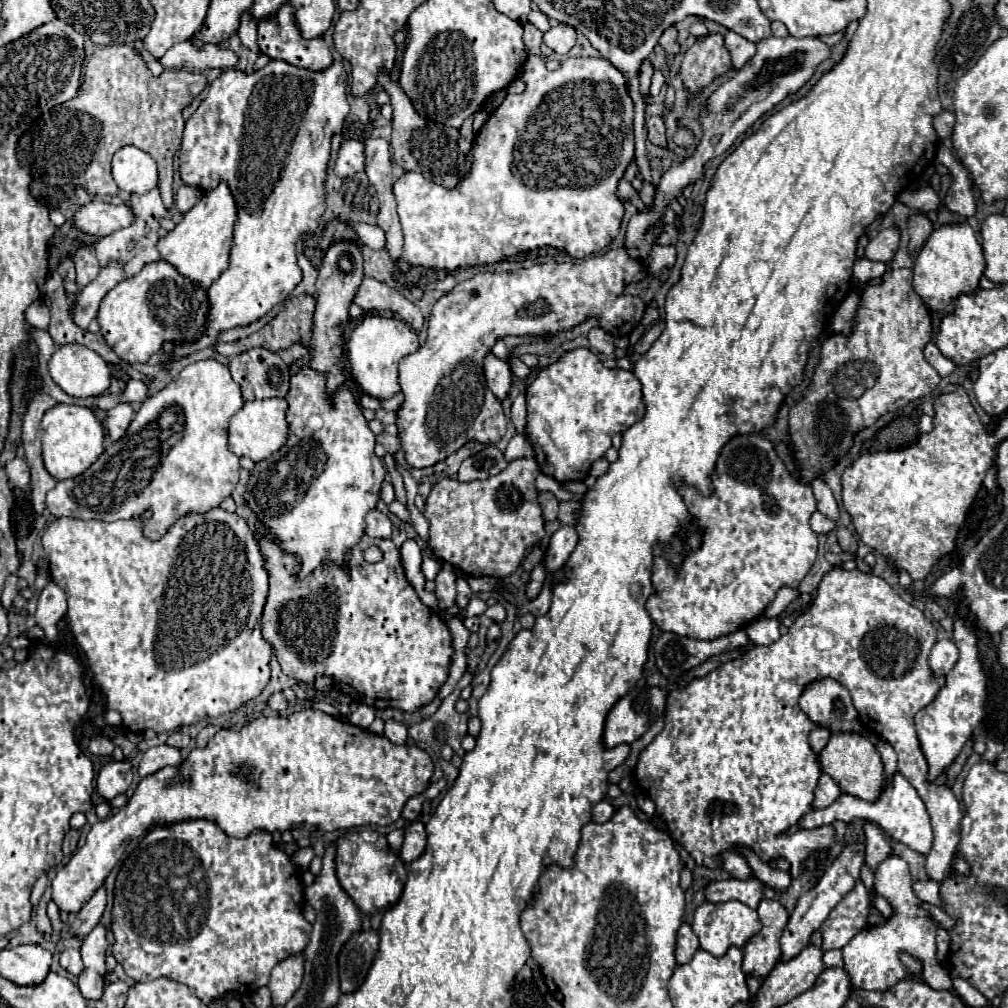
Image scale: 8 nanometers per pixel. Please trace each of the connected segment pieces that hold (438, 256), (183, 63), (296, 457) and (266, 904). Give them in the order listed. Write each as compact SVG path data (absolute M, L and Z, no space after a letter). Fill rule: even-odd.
M529 56L525 66L523 66L523 76L527 82L525 92L521 94L511 94L507 96L499 108L489 116L485 126L479 130L475 148L471 148L471 168L459 180L455 188L443 188L441 184L435 184L419 172L405 172L395 184L393 184L393 194L397 198L397 213L401 220L403 231L404 248L402 259L410 266L425 266L425 268L437 268L437 270L457 270L457 268L471 268L471 266L485 266L485 264L495 264L501 262L513 254L533 250L539 246L553 246L559 250L565 250L571 258L585 258L589 254L595 254L611 244L611 240L619 232L619 224L623 218L623 202L617 196L617 184L623 178L627 166L631 164L635 156L635 140L633 140L633 100L627 92L625 78L623 74L605 58L567 58L559 70L547 70L543 58L539 56Z
M189 40L171 46L161 58L161 66L165 70L209 70L209 68L233 68L237 66L237 56L231 50L221 46L203 46L197 48Z
M303 368L299 374L295 374L295 376L291 376L291 390L289 390L289 394L287 394L287 402L289 402L289 410L287 410L287 426L289 426L289 434L291 436L295 436L295 444L283 444L277 452L273 452L269 458L265 458L265 460L261 460L261 462L257 462L255 464L255 468L251 470L251 478L249 478L249 492L247 492L247 504L249 504L249 508L257 514L257 518L261 520L261 522L265 522L265 526L269 528L269 536L273 536L273 538L277 538L279 540L279 544L281 544L281 548L285 550L285 552L291 552L291 554L299 554L299 558L301 558L301 572L299 572L299 578L305 578L307 574L311 574L317 566L319 566L319 562L321 560L331 560L331 562L337 562L339 566L343 566L345 570L347 570L347 566L345 566L345 550L347 548L353 548L359 540L361 540L361 536L365 534L365 514L369 512L369 510L373 510L375 508L375 502L379 500L379 486L381 486L381 482L383 482L383 478L385 478L385 468L383 468L383 462L375 456L375 452L373 452L373 448L375 448L375 434L367 428L367 420L365 420L365 416L361 414L361 410L357 408L357 396L347 388L347 386L339 386L339 390L337 390L337 394L333 396L333 404L331 404L331 400L325 396L325 374L319 374L319 372L315 372L315 370L311 370L311 368Z
M185 820L169 826L155 826L145 834L139 846L129 854L129 858L123 862L117 874L115 890L113 890L113 908L111 908L111 932L115 936L111 954L123 966L129 978L137 982L151 982L161 976L171 978L175 982L181 982L193 988L197 998L201 998L205 1004L225 996L227 992L251 996L261 986L267 986L273 966L277 966L281 960L289 956L299 956L305 950L307 940L311 938L311 924L303 918L301 906L303 906L301 878L295 874L295 868L289 862L287 854L273 844L273 836L269 832L251 832L251 836L247 838L231 838L215 822L209 822L209 820Z

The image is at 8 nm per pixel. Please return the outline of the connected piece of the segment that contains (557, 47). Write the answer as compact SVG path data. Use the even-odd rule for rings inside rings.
M557 24L543 34L543 42L557 54L567 54L575 46L575 28L569 24Z

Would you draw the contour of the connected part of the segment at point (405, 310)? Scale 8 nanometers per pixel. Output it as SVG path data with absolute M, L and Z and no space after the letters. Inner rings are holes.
M365 276L359 292L353 300L357 306L361 306L365 312L381 312L381 310L391 310L395 314L399 314L415 332L419 332L423 328L423 314L421 310L409 302L407 298L403 298L395 288Z

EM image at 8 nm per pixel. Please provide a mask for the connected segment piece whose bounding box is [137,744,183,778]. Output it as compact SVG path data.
M159 744L155 748L149 748L143 754L137 772L141 778L145 778L145 776L155 774L157 770L161 770L165 766L179 766L181 762L183 762L183 758L181 758L181 752L177 748L171 748L167 744Z

